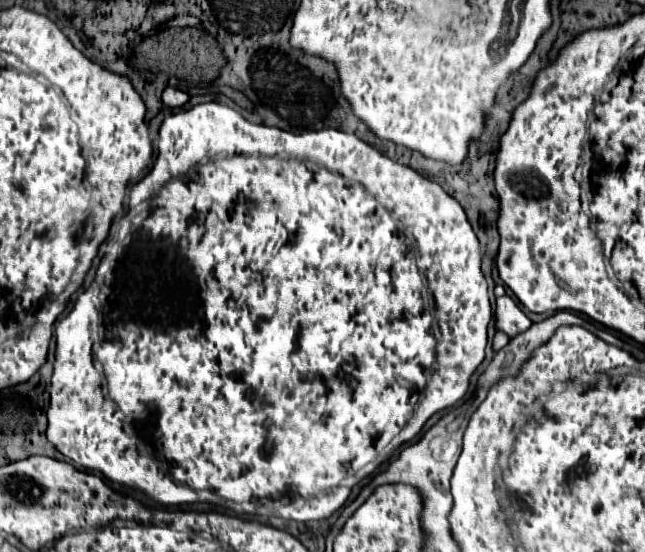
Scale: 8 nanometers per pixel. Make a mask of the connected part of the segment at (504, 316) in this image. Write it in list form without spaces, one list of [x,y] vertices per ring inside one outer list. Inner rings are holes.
[[[508,295],[496,299],[496,329],[498,331],[504,331],[512,339],[518,333],[526,331],[530,325],[532,321]]]

